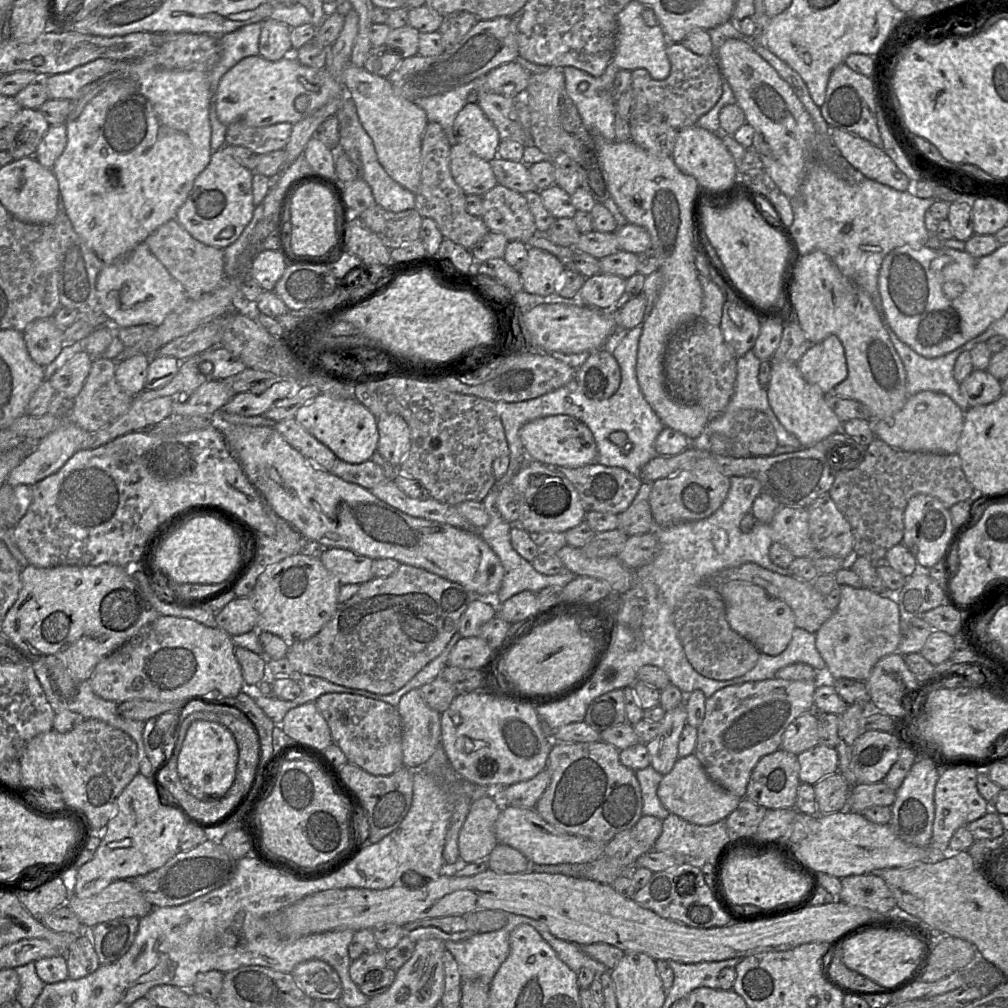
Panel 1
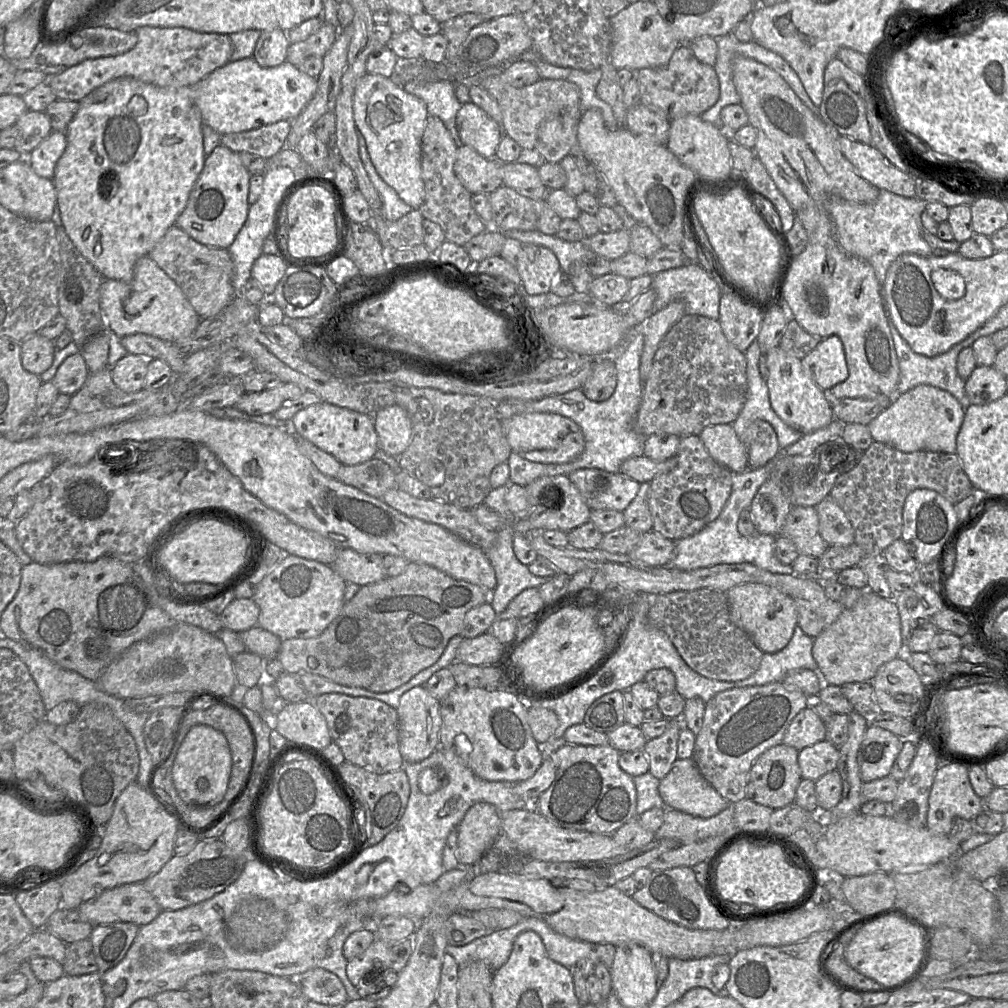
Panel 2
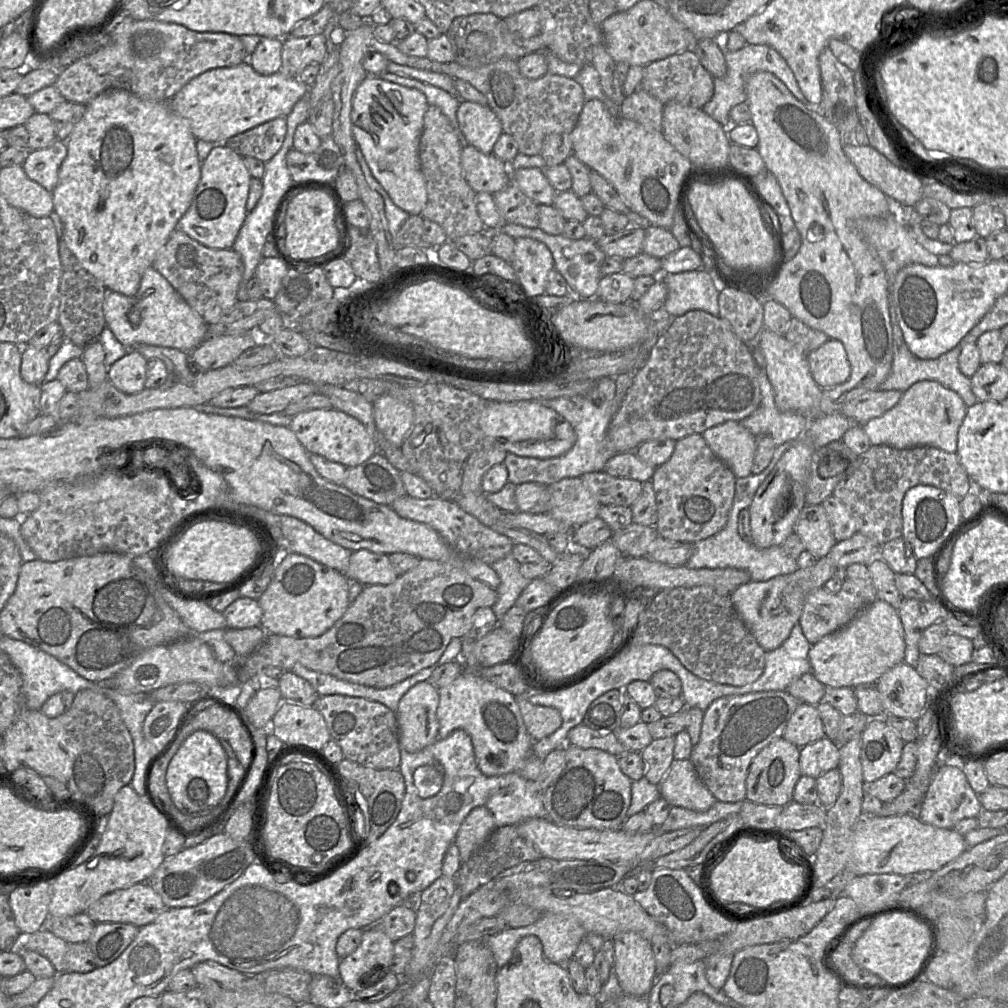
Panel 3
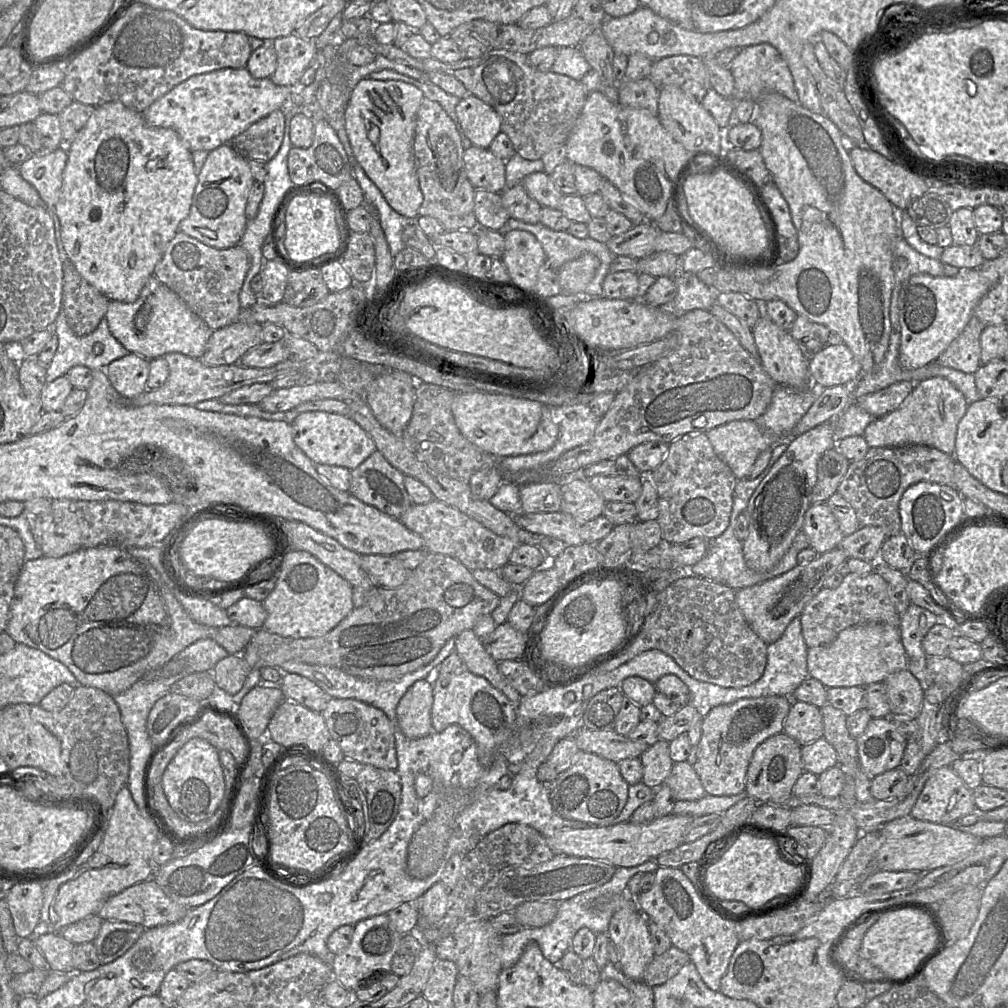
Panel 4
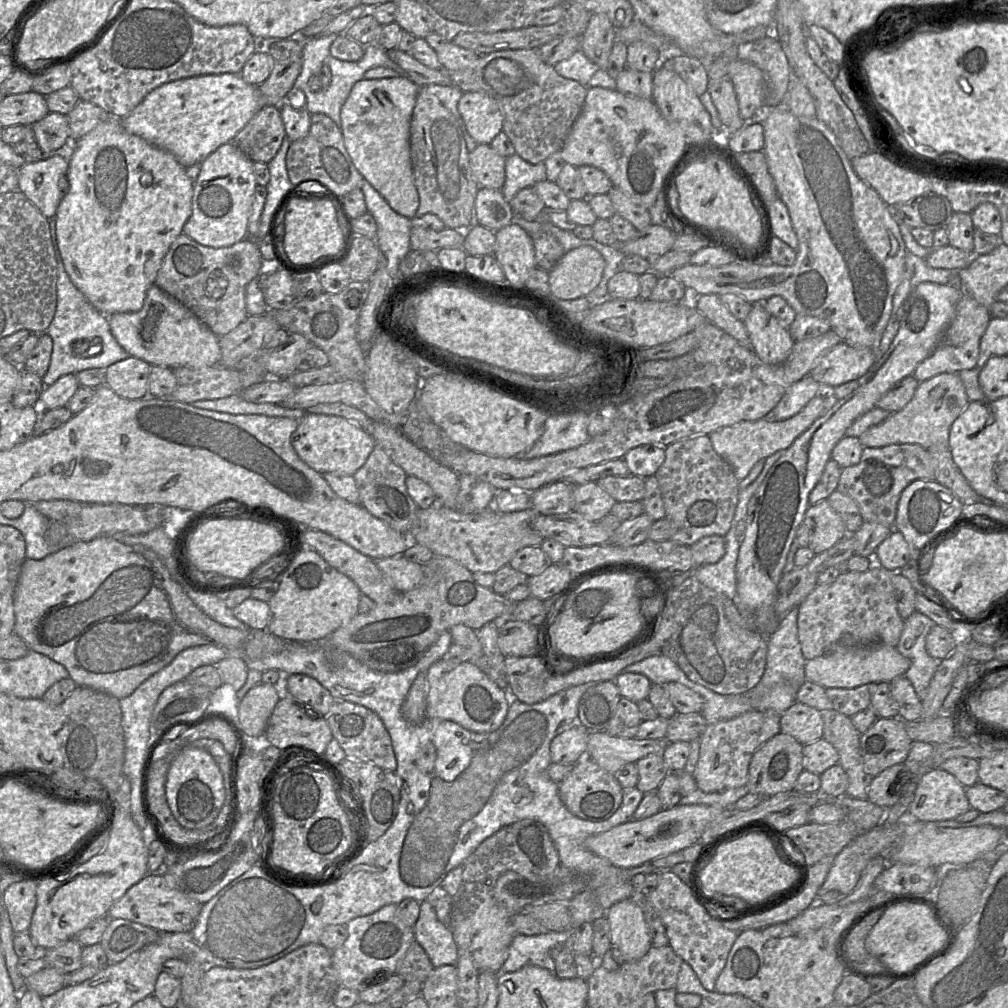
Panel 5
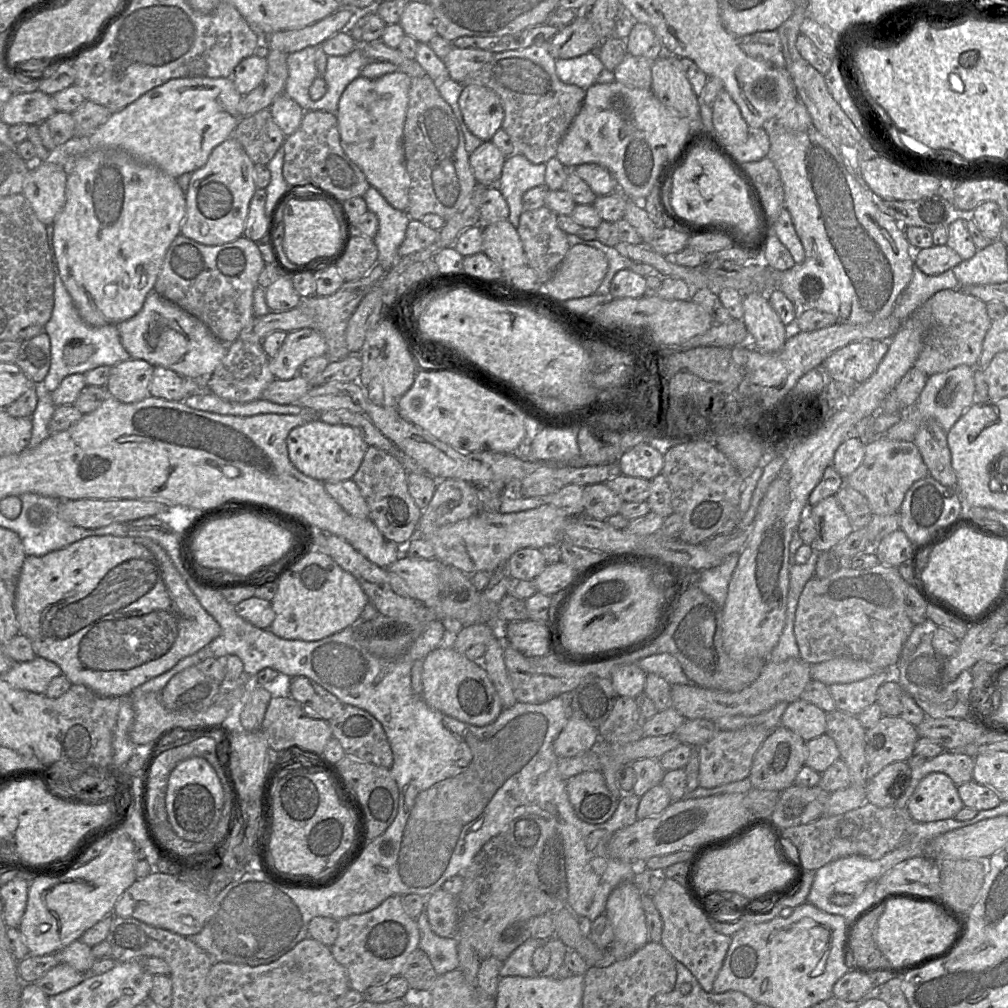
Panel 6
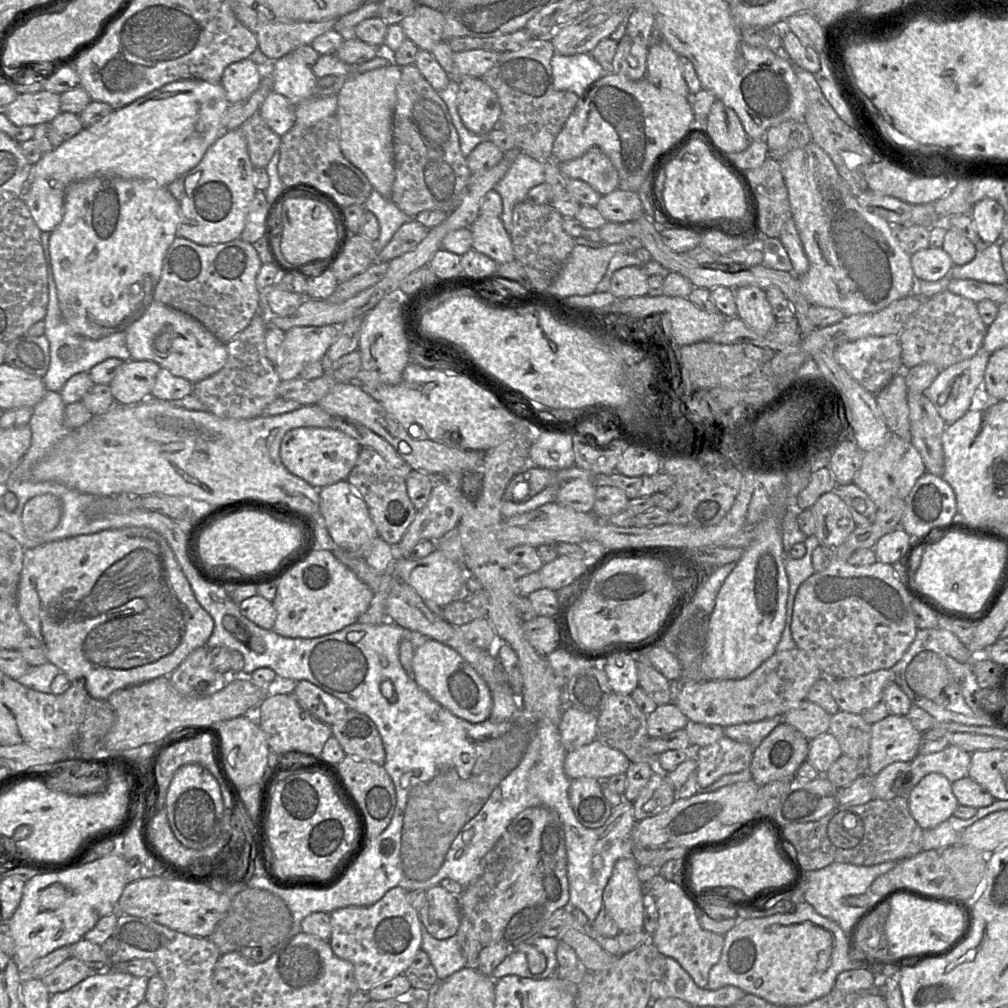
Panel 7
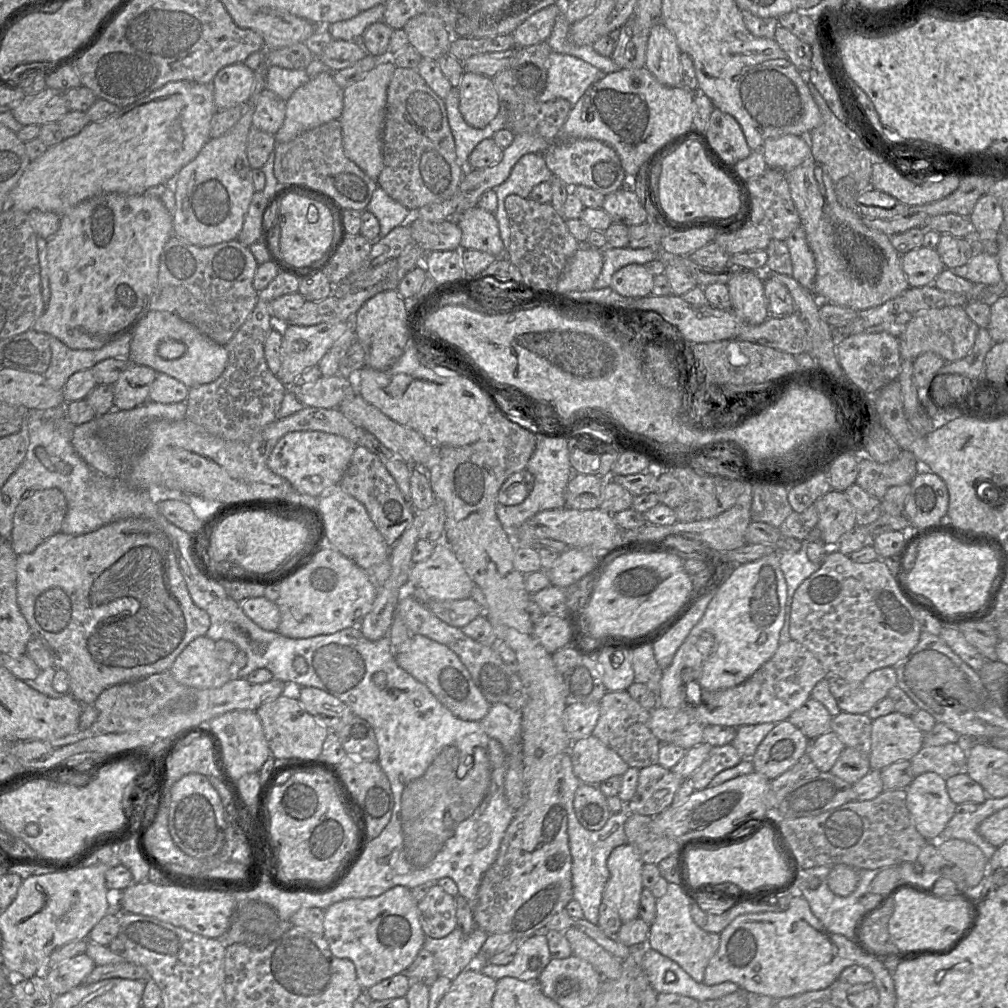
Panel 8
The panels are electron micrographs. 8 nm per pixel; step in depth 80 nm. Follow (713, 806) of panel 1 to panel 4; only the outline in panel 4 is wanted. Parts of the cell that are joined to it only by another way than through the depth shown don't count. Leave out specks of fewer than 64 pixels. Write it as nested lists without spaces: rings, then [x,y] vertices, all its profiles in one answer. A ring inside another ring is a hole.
[[[687,761],[673,763],[664,783],[676,801],[695,801],[707,795],[694,767]]]

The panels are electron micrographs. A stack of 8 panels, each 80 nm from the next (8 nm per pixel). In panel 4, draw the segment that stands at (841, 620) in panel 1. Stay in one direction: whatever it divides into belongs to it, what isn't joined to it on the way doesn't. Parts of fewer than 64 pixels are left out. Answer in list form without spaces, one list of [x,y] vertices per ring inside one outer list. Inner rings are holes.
[[[869,623],[849,627],[831,643],[808,649],[809,676],[826,688],[865,687],[884,682],[891,674],[907,669],[907,654],[900,628],[886,623]]]

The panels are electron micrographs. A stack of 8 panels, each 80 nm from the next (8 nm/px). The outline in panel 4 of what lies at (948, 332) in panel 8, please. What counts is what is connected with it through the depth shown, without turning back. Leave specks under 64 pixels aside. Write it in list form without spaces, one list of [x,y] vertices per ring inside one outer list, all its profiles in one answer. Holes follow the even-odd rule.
[[[973,315],[962,333],[954,339],[936,362],[964,373],[974,374],[981,364],[980,337],[984,325]]]

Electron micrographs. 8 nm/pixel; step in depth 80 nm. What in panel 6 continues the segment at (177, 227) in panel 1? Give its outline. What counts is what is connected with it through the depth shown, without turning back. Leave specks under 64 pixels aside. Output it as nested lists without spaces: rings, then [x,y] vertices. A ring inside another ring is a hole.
[[[179,234],[167,249],[154,291],[201,321],[218,340],[230,344],[254,319],[253,293],[265,266],[256,243],[243,235],[232,242],[208,246]]]

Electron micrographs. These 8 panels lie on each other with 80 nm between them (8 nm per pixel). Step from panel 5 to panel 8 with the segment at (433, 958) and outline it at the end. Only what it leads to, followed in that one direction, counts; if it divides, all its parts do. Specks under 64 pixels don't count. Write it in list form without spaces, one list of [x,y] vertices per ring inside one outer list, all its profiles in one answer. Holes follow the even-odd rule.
[[[477,926],[470,934],[465,934],[456,927],[444,938],[434,939],[425,936],[423,948],[435,957],[440,976],[453,981],[463,970],[476,962],[476,957],[488,935]]]

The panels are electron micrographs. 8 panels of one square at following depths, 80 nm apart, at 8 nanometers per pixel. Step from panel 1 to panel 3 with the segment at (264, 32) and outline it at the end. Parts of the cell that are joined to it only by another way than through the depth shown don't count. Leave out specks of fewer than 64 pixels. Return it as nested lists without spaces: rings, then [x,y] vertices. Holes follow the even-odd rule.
[[[262,37],[254,52],[248,57],[249,63],[261,75],[274,74],[281,68],[282,47],[282,38]]]

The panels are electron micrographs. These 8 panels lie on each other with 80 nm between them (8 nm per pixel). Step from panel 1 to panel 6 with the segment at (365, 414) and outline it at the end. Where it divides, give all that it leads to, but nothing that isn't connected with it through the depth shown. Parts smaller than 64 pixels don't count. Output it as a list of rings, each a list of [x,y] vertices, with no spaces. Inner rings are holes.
[[[319,419],[292,429],[287,436],[286,444],[292,464],[304,475],[321,482],[352,479],[369,447],[353,428],[326,424]]]

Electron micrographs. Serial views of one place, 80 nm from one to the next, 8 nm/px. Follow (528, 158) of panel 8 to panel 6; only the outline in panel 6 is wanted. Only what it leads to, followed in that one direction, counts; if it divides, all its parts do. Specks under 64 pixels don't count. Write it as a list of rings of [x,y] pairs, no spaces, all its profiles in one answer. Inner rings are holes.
[[[523,154],[508,156],[496,184],[509,207],[508,221],[517,229],[523,212],[522,197],[531,188],[545,185],[546,164],[534,164]]]

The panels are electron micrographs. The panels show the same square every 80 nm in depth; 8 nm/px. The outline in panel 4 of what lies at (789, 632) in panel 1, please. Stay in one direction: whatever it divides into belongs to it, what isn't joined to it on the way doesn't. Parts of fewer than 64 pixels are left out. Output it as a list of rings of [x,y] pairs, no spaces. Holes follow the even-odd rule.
[[[836,547],[820,554],[807,565],[797,565],[788,572],[762,583],[735,590],[736,602],[748,624],[767,644],[776,642],[789,623],[800,616],[806,604],[824,587],[824,583],[839,566],[848,559],[847,554]]]

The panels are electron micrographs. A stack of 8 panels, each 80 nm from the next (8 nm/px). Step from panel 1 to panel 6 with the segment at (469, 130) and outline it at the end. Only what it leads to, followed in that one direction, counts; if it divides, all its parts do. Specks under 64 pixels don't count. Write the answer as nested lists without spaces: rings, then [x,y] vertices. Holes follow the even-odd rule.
[[[464,85],[458,105],[467,129],[483,142],[490,141],[501,128],[503,106],[499,97],[489,88]]]

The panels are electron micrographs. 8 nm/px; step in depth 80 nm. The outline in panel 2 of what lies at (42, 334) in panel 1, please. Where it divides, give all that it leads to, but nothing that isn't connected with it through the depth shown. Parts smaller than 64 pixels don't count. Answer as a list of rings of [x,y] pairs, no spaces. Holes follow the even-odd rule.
[[[34,333],[21,342],[21,347],[21,362],[26,371],[40,376],[51,367],[56,353],[53,340]]]

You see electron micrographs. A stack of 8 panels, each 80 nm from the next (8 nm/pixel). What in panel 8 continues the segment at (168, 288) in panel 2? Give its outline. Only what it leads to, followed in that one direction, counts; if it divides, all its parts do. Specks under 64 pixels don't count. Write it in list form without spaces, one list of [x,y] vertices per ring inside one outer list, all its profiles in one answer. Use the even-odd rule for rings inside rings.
[[[147,311],[132,328],[129,360],[147,366],[182,382],[187,388],[215,381],[225,370],[228,351],[177,315],[164,311]]]

